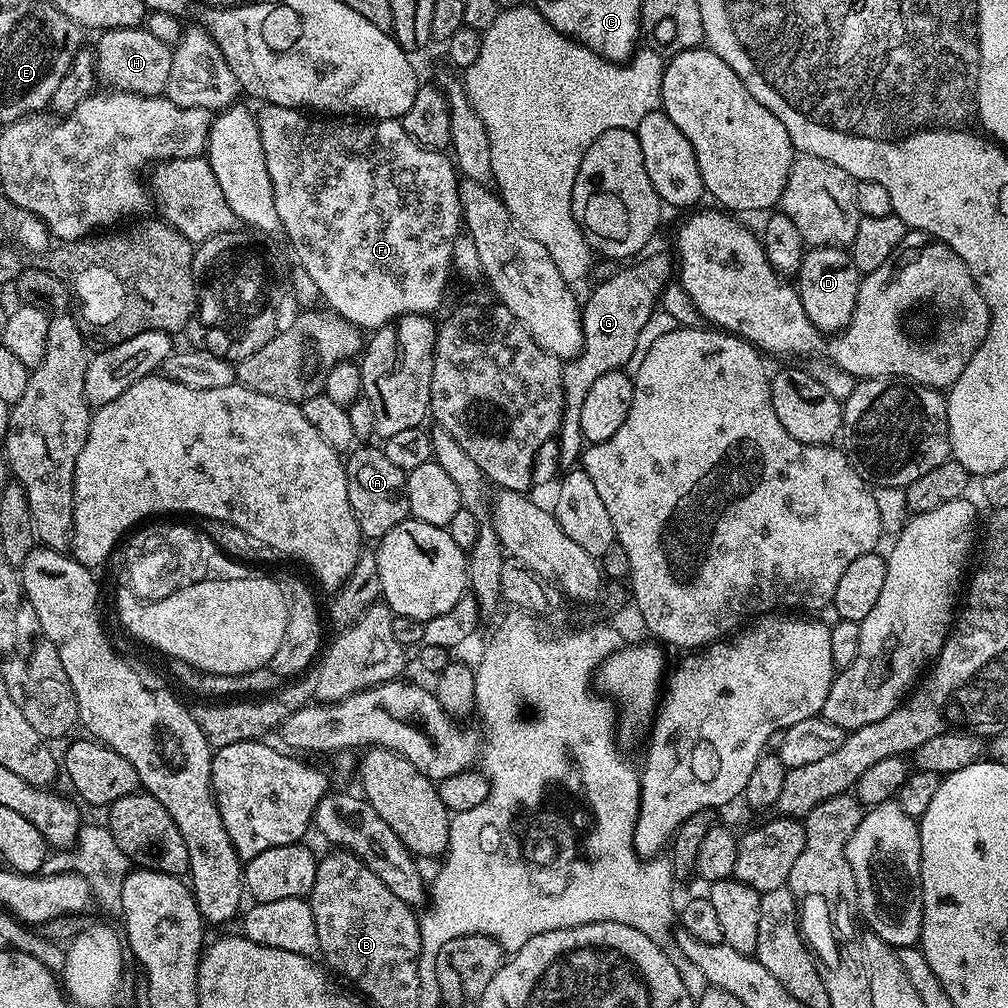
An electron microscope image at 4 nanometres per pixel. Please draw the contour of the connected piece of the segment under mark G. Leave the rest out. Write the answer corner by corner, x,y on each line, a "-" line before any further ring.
645,255
643,258
637,259
635,262
629,263
627,266
629,268
624,268
621,272
616,272
613,274
609,280
604,280
600,285
597,286
596,289
593,290
592,293
588,296
588,301
583,301
582,304
582,346
580,347
580,353
575,356
574,359
567,361
563,365
564,373
562,374
562,390
564,391
564,413
562,414
562,418
560,419
560,431
558,433
558,455
560,457
561,465
564,466
572,466
572,464
581,459
582,453
586,447
586,441
584,435
582,434
582,426
580,425
580,419
582,418
582,402
586,399
586,394
590,391
590,386
594,386
595,380
597,378
602,378
602,374
610,374
611,372
618,372
623,369
624,364
630,358
630,354
634,354
634,350
636,349
636,339
638,338
638,334
642,330
642,326
646,326
646,322
651,318
653,312
657,311
658,301
661,299
661,293
664,288
667,287
670,281
674,276
674,260
671,255
668,256
648,256

